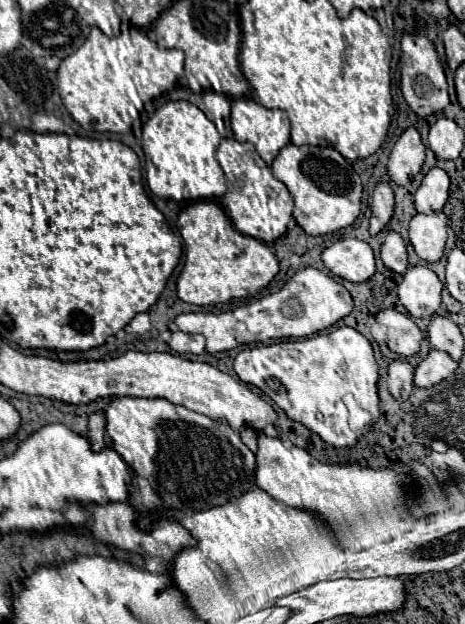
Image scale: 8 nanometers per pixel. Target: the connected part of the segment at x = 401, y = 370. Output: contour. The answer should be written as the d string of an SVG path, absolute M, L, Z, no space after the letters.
M393 360L389 364L389 392L395 400L407 400L413 390L413 366L407 360Z

